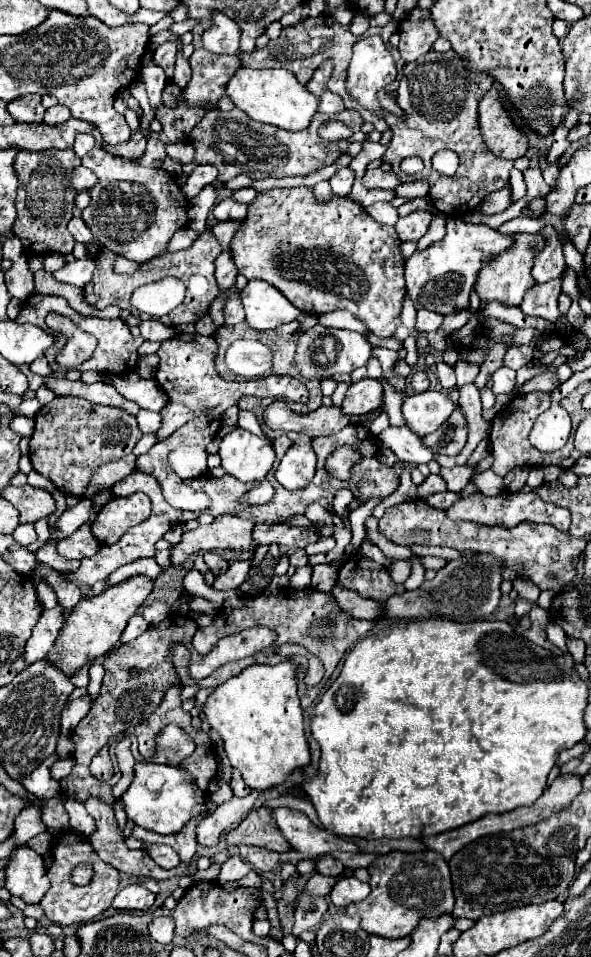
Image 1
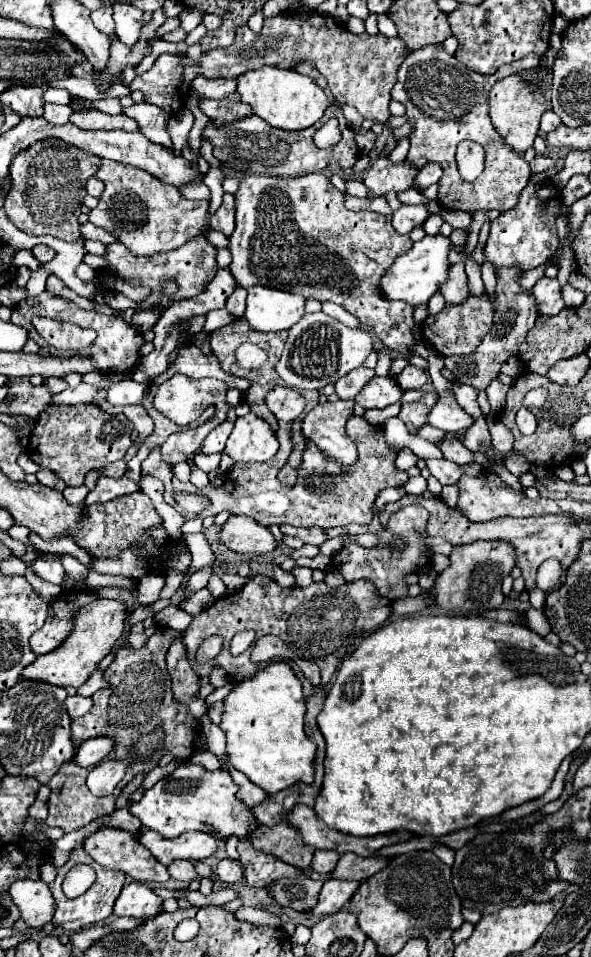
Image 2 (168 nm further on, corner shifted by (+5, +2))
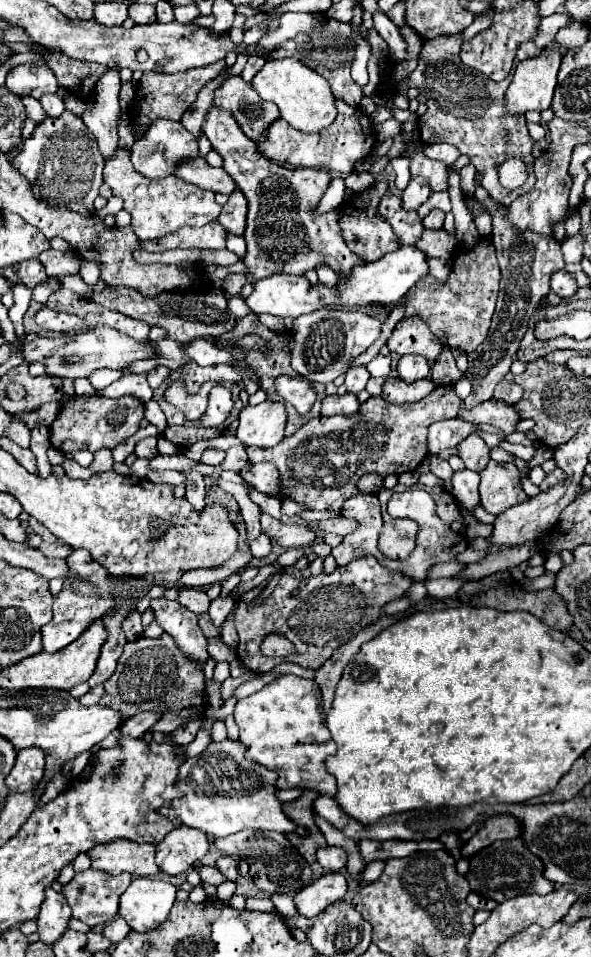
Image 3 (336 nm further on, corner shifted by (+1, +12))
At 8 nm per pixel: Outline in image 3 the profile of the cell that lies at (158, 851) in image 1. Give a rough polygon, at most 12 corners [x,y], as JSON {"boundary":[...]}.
{"boundary":[[217,867],[197,869],[203,883],[219,885],[225,881]]}

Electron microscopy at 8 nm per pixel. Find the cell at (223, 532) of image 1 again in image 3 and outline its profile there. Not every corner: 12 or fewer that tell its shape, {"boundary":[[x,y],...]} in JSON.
{"boundary":[[261,515],[263,533],[277,545],[305,547],[315,531]]}

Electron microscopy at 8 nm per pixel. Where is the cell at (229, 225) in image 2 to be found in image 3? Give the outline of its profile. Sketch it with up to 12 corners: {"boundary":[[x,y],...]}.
{"boundary":[[235,189],[223,205],[219,223],[243,235],[247,199]]}

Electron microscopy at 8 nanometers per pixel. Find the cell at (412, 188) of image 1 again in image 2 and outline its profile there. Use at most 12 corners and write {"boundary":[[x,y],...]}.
{"boundary":[[427,163],[417,181],[423,189],[443,175],[439,163]]}

